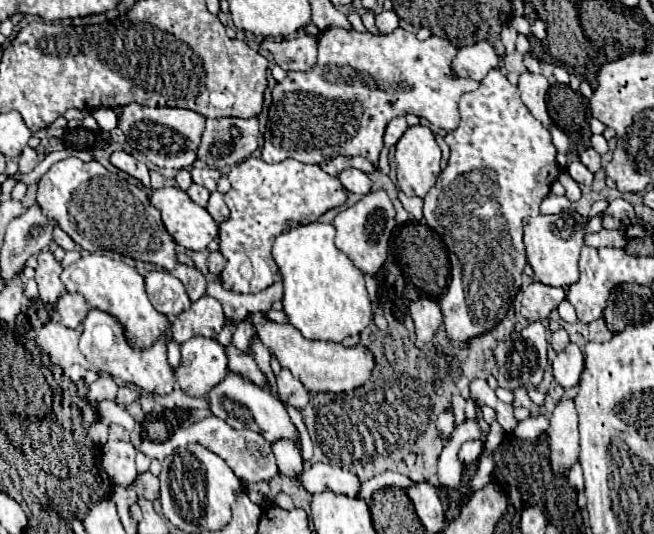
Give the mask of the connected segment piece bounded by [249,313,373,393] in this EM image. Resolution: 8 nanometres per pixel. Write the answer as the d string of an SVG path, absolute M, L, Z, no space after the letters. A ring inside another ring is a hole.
M261 313L249 315L253 319L255 331L261 337L261 341L271 349L271 353L279 359L283 367L287 367L295 377L303 381L303 385L309 391L327 391L327 393L343 393L343 391L353 391L355 387L363 385L371 377L373 369L373 357L371 353L361 347L343 347L339 343L331 341L307 341L293 325L283 325L283 323L273 323L265 319Z

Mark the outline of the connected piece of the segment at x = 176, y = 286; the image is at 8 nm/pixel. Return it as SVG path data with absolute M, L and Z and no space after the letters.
M147 271L143 275L145 291L151 305L163 315L179 315L191 307L183 283L169 271Z

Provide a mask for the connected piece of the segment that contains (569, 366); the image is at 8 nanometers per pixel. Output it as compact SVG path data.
M569 345L567 349L563 349L561 353L557 353L555 361L553 361L553 377L555 381L563 387L563 389L571 389L573 385L577 385L581 373L583 373L583 353L577 345Z

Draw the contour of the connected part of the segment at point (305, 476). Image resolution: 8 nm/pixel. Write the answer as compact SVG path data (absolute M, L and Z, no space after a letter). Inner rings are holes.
M313 463L311 467L305 467L299 473L297 481L311 495L323 493L323 491L335 491L349 497L357 497L357 491L361 485L357 475L353 475L351 471L325 465L325 463Z

